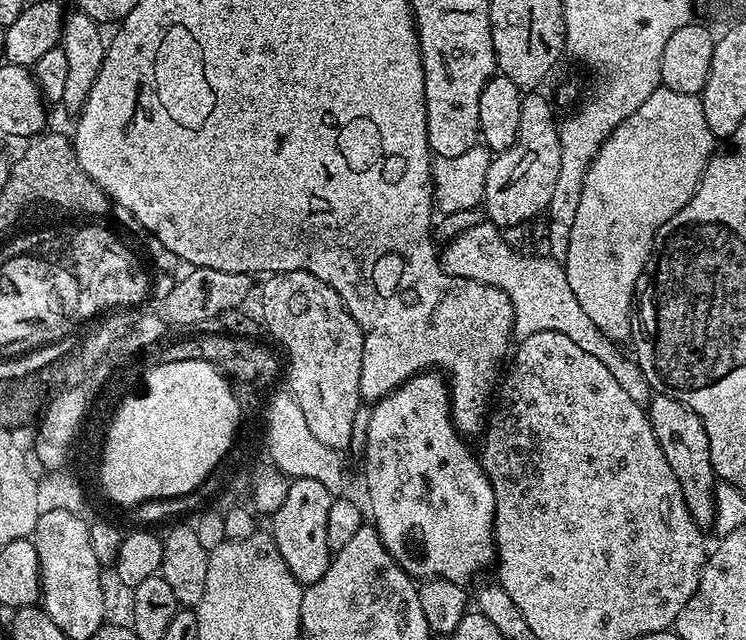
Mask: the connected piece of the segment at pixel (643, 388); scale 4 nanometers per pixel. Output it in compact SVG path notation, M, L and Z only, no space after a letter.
M481 222L464 228L445 248L442 248L445 261L452 260L450 271L458 278L470 278L480 285L494 286L502 290L510 298L516 315L516 328L521 337L538 334L542 330L554 330L558 334L566 334L578 347L586 350L586 354L594 354L614 379L618 386L634 398L634 402L647 405L654 392L649 388L646 378L635 359L623 352L617 341L610 339L594 321L582 310L578 298L574 298L574 290L570 290L568 275L564 272L561 261L552 259L547 254L521 254L504 241L504 234L495 224Z

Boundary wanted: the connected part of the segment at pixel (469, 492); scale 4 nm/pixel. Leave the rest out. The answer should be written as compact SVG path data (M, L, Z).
M432 370L419 372L381 400L375 401L371 410L362 453L364 488L368 491L367 507L371 523L378 530L388 553L408 573L420 578L467 585L467 580L479 568L494 560L494 490L479 455L475 451L472 453L468 445L471 443L460 435L452 422L450 393L445 377Z

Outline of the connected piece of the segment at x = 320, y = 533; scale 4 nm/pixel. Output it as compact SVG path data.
M298 477L293 479L286 490L286 498L270 516L270 538L282 554L282 562L290 566L290 574L301 586L318 582L330 566L334 555L330 542L326 542L326 522L330 519L330 506L334 492L321 482L312 478Z

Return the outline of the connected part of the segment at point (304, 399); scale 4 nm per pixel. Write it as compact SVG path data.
M274 272L267 277L264 285L259 285L260 308L264 311L263 327L284 344L288 355L287 391L296 400L309 427L310 434L322 442L323 446L337 450L348 450L351 446L354 414L362 405L360 399L360 379L362 378L362 350L364 349L364 331L354 322L351 314L344 309L344 303L338 293L322 278L305 272Z

